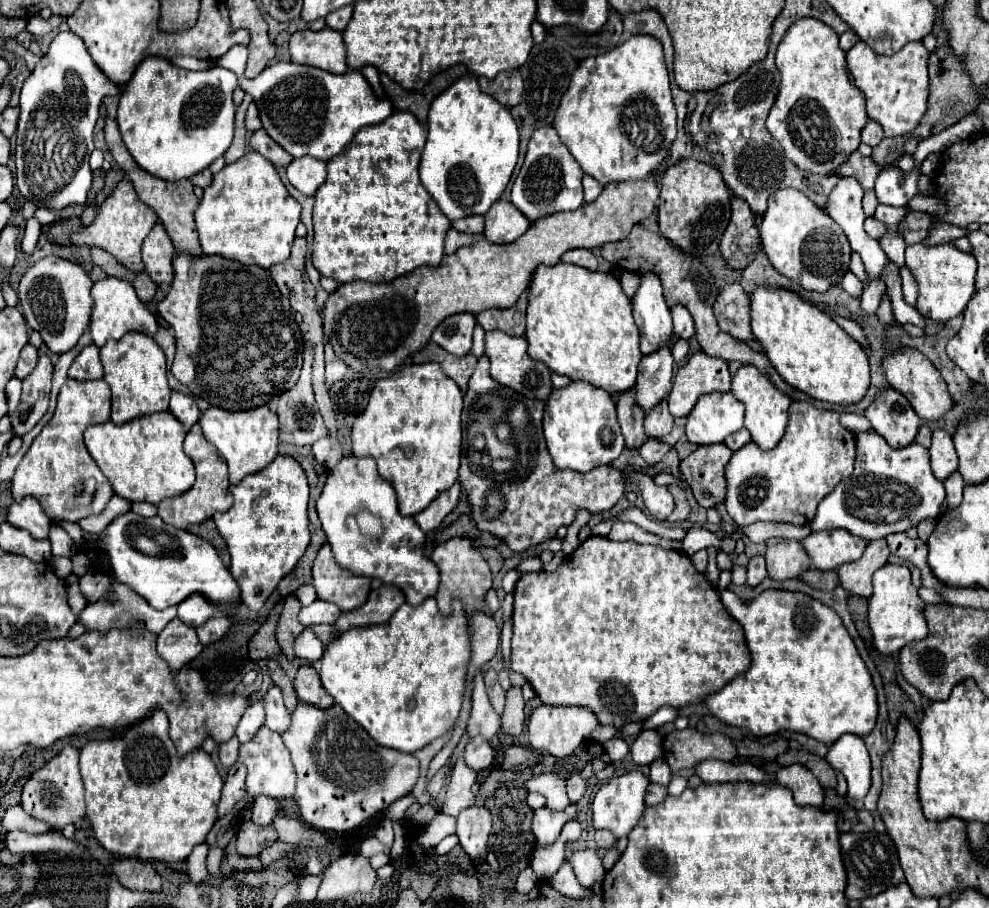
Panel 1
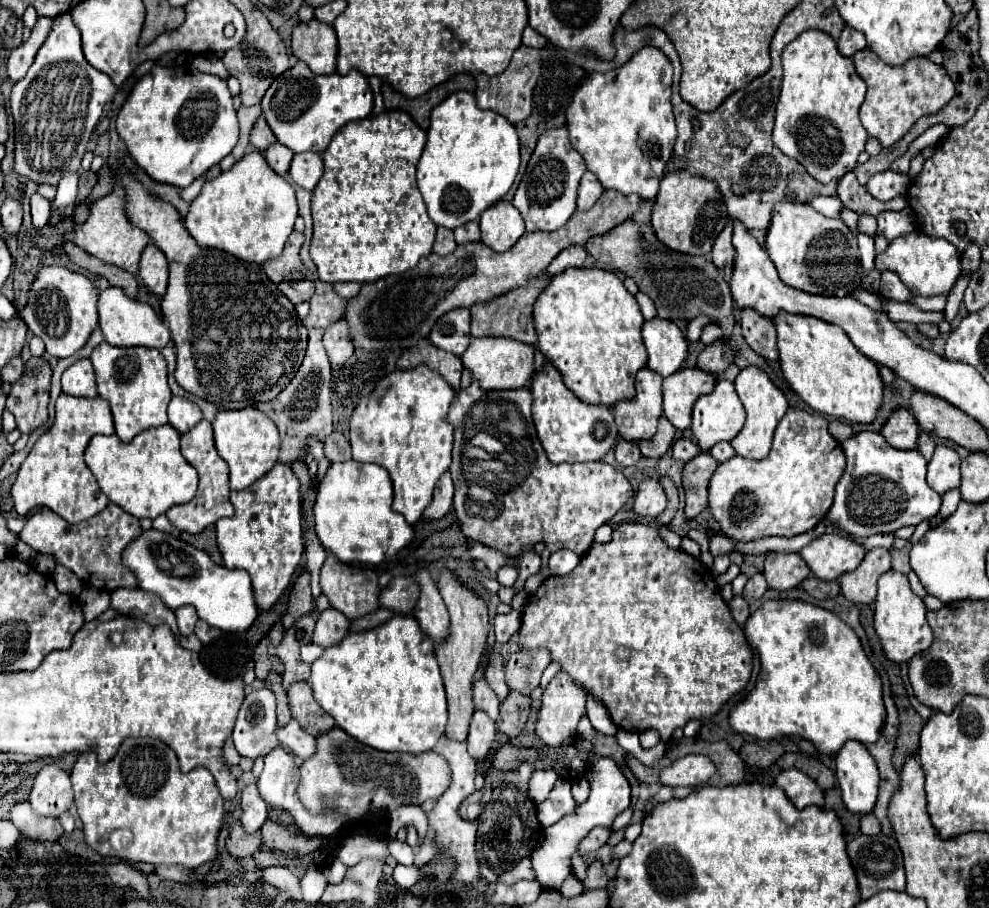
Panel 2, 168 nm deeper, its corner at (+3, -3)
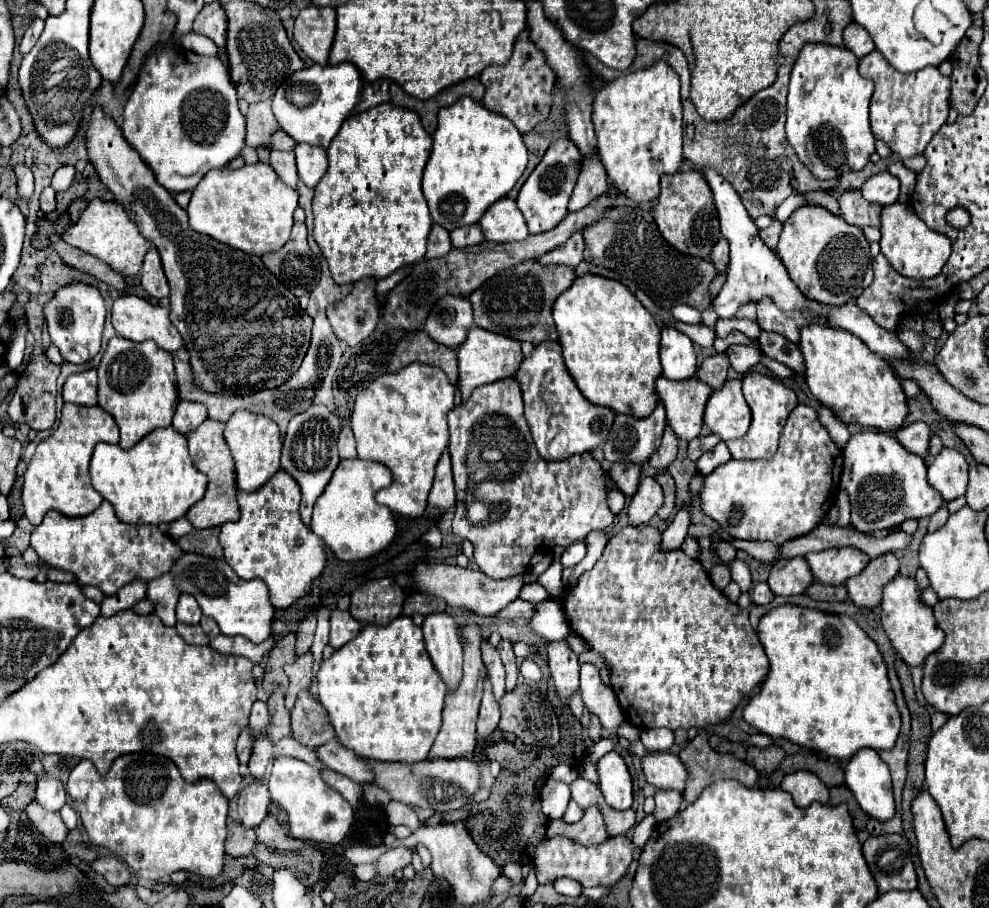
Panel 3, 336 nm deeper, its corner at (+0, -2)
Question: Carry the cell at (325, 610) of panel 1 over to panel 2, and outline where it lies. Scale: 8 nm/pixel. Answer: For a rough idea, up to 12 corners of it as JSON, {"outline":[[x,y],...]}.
{"outline":[[338,609],[320,613],[314,643],[332,647],[348,635],[350,619]]}

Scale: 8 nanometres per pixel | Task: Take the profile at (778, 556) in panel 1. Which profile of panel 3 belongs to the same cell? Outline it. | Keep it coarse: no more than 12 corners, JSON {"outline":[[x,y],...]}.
{"outline":[[805,558],[777,562],[767,580],[777,596],[803,594],[813,574]]}

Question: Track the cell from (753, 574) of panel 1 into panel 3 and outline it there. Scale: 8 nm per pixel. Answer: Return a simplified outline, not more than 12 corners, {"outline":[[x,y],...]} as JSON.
{"outline":[[767,582],[753,586],[755,604],[771,602],[773,592]]}

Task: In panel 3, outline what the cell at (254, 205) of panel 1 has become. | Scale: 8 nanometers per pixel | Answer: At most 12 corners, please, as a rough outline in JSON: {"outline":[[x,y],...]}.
{"outline":[[265,162],[205,174],[189,226],[247,254],[283,248],[297,190]]}

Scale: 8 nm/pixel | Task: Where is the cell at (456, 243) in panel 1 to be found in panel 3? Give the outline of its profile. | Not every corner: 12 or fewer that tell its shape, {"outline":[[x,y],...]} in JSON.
{"outline":[[433,226],[427,242],[427,258],[445,256],[451,238],[445,228]]}

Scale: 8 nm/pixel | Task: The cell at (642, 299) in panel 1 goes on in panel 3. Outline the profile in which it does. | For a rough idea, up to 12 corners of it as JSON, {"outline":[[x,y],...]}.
{"outline":[[661,328],[661,376],[687,380],[697,370],[693,342]]}

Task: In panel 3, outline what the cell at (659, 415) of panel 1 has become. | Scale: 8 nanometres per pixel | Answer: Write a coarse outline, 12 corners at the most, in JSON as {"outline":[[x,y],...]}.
{"outline":[[665,426],[661,446],[651,454],[653,468],[667,468],[677,456],[677,436]]}

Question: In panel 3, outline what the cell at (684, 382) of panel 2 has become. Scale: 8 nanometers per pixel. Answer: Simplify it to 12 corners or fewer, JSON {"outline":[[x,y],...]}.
{"outline":[[697,376],[657,378],[667,424],[681,440],[697,438],[713,388]]}

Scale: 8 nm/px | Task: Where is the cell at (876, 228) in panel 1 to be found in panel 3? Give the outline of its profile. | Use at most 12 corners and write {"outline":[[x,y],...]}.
{"outline":[[833,192],[805,194],[809,204],[839,214],[839,198]]}

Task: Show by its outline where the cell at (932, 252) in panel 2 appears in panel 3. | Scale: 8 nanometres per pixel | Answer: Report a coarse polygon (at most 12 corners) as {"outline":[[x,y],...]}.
{"outline":[[907,204],[883,208],[881,252],[901,276],[929,280],[951,240]]}

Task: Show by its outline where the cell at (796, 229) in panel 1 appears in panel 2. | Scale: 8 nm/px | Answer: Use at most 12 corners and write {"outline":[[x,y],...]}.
{"outline":[[808,203],[774,207],[766,251],[788,287],[862,287],[856,233]]}

